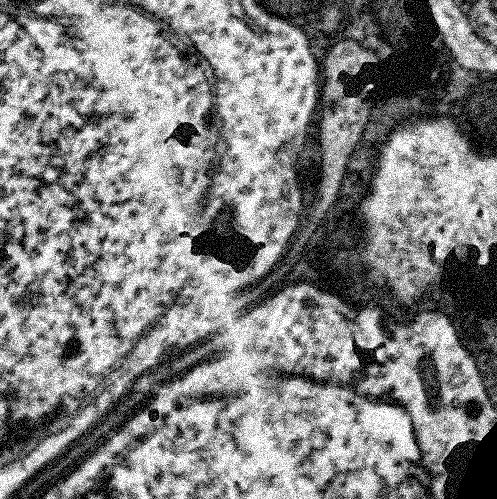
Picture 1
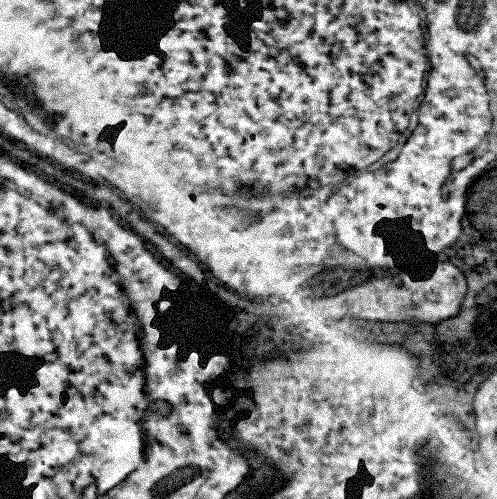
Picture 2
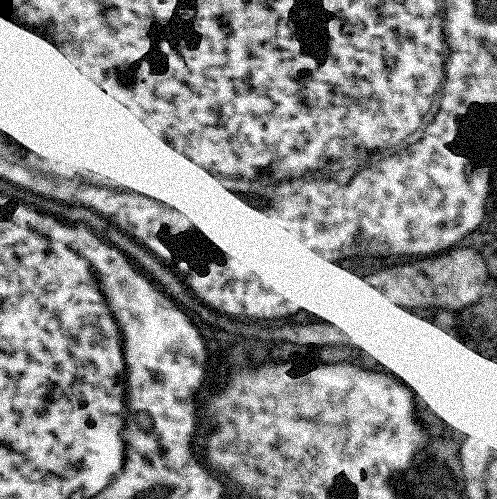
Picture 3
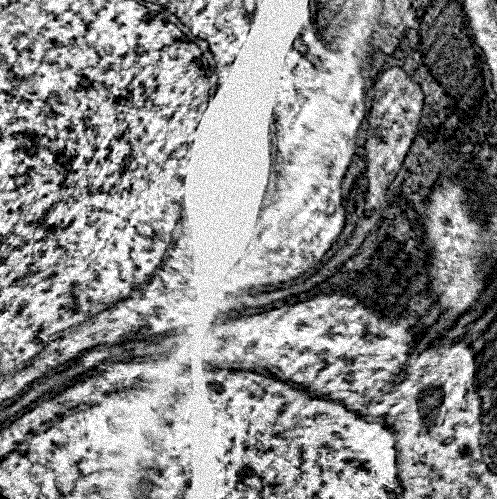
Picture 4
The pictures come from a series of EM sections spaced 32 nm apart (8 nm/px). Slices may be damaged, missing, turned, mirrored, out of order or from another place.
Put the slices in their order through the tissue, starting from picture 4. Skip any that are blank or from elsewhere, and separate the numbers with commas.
4, 1, 2, 3

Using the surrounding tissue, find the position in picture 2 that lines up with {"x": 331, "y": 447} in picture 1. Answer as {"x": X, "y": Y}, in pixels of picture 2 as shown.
{"x": 85, "y": 404}

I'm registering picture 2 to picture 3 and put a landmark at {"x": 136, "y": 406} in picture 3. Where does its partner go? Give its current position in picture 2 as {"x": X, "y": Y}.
{"x": 154, "y": 394}

